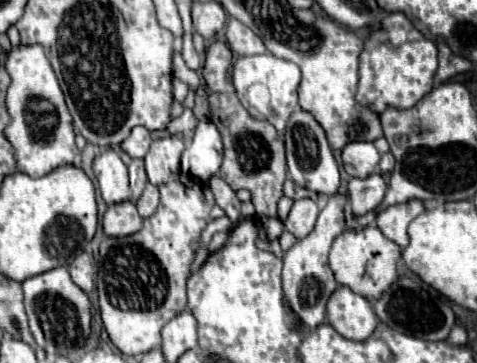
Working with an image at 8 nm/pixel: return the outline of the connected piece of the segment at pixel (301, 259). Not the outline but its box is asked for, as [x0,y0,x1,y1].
[282,196,346,330]

